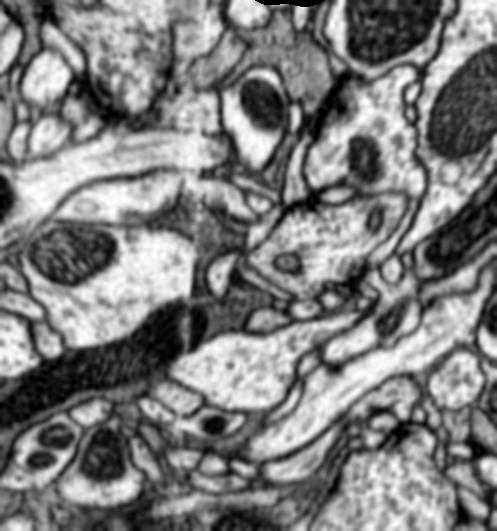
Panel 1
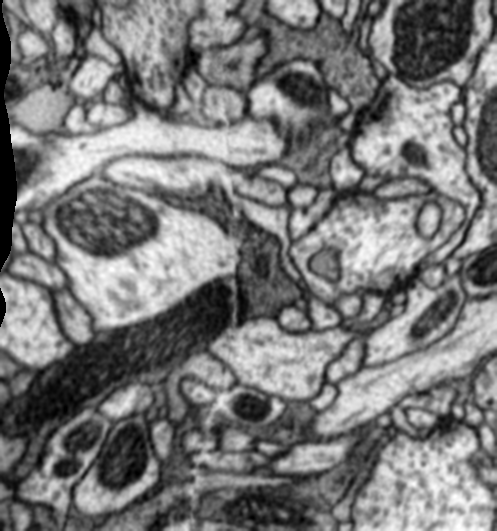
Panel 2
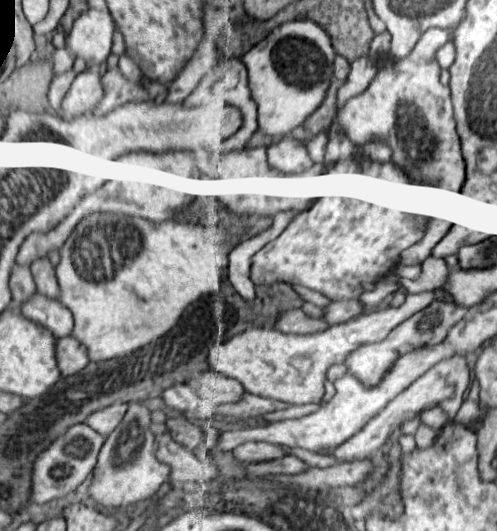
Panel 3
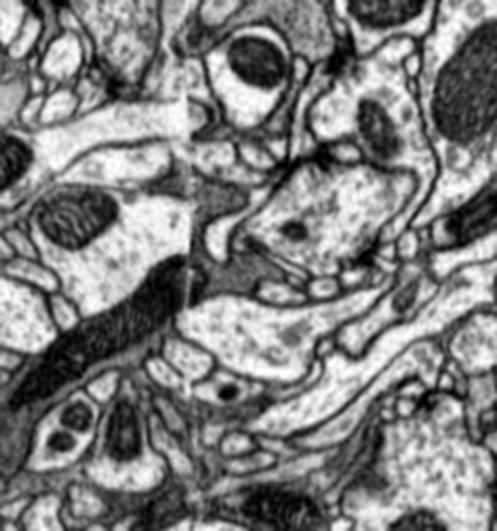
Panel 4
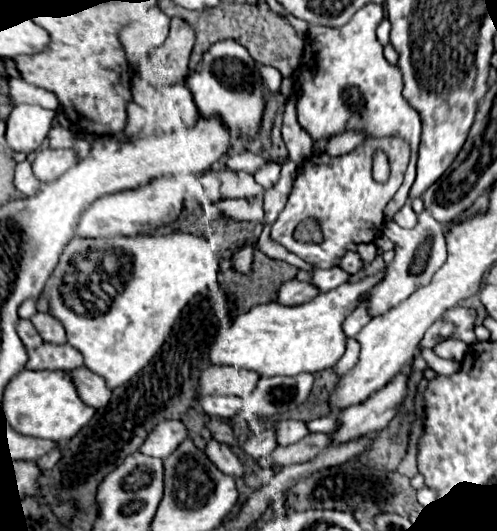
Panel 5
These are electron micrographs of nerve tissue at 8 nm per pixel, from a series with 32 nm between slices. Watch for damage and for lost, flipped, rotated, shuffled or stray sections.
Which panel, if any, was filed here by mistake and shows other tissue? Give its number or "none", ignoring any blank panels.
none

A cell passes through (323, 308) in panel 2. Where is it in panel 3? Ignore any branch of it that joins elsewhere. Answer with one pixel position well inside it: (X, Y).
(341, 311)

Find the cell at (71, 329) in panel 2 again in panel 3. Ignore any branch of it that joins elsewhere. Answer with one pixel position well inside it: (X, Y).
(73, 359)

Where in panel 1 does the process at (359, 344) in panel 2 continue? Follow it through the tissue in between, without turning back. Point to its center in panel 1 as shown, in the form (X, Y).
(306, 366)

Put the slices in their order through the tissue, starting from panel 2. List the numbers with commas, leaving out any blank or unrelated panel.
2, 5, 1, 4, 3

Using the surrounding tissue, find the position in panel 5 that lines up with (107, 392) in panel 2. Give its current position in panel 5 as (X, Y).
(142, 435)

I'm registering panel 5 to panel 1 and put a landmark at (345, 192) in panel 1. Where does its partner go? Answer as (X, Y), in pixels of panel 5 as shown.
(348, 141)

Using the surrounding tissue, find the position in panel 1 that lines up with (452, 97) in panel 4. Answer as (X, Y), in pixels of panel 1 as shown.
(448, 116)

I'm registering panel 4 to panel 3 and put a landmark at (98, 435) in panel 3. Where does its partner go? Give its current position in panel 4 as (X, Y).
(95, 406)

